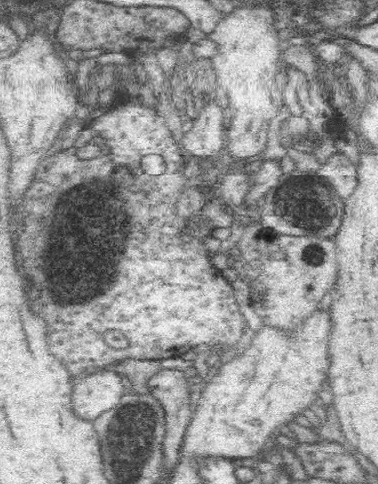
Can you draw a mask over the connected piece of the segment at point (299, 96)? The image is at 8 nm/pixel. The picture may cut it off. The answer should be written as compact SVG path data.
M295 67L289 68L289 70L286 71L287 73L287 86L283 93L283 103L284 107L289 107L292 115L298 115L305 117L307 120L309 120L309 125L311 125L311 119L318 117L318 113L314 113L313 103L309 96L309 79L307 75L305 75L303 72L299 71L298 69L295 69Z

